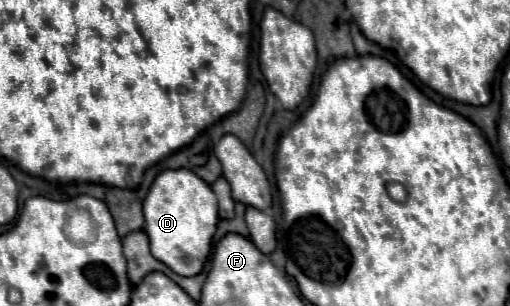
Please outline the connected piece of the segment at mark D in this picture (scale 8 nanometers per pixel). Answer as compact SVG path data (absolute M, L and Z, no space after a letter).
M163 170L143 200L143 214L143 230L151 240L151 254L179 276L199 274L211 252L211 238L219 222L217 200L211 186L191 170Z

